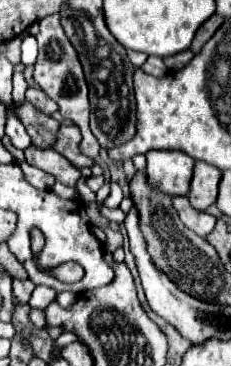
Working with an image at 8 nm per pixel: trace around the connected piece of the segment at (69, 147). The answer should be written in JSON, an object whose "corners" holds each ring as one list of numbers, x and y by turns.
{"corners":[[61,125,59,133,57,133,57,143,53,149,57,149,57,153,61,153,77,169,91,167,95,161,85,157,79,151,79,139,81,139,81,133,77,131,77,125]]}

